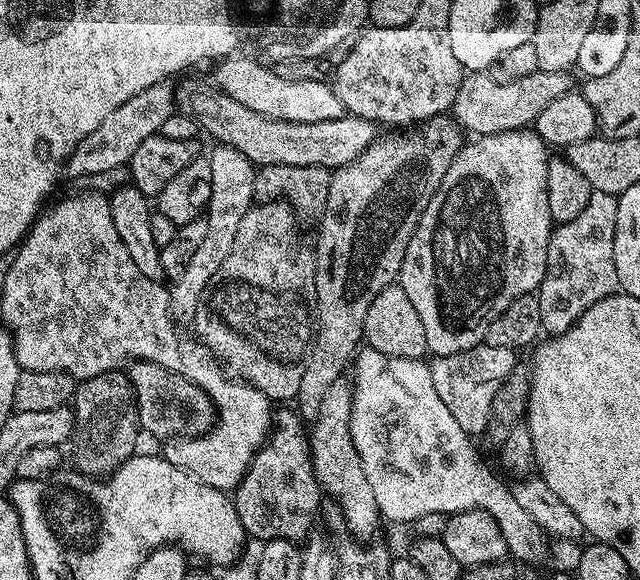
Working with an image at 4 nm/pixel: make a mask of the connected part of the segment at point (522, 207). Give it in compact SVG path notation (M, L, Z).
M523 129L521 131L505 131L495 135L479 135L473 141L461 148L458 154L454 156L452 165L432 201L428 201L428 209L418 222L418 228L414 230L412 241L404 253L404 261L400 272L400 285L404 293L408 293L408 301L412 301L412 309L420 317L420 322L424 325L424 337L426 338L426 350L431 356L455 355L464 353L468 349L479 346L486 338L486 330L516 301L521 295L533 295L537 292L539 285L544 277L546 268L546 254L550 244L550 233L552 230L552 220L548 213L548 193L546 192L546 167L548 164L548 145L532 129Z

